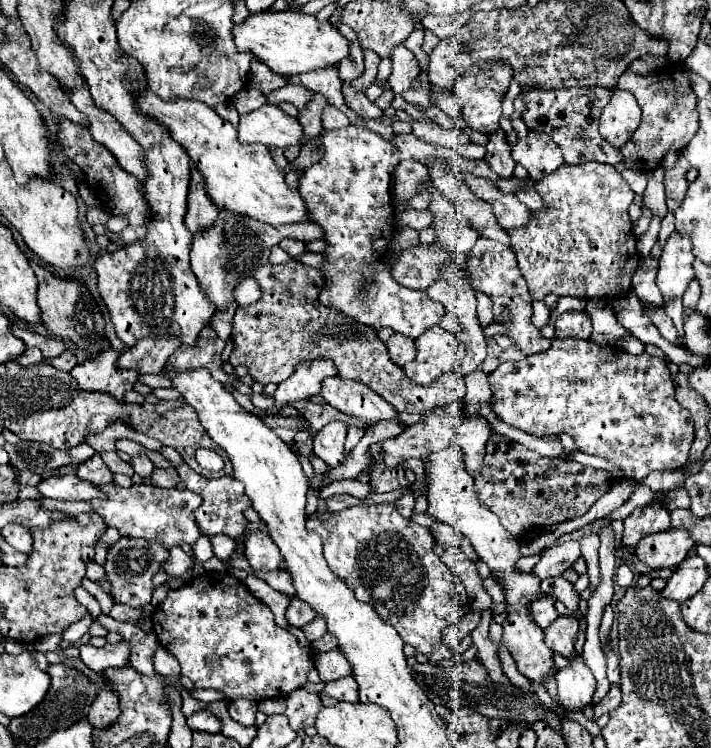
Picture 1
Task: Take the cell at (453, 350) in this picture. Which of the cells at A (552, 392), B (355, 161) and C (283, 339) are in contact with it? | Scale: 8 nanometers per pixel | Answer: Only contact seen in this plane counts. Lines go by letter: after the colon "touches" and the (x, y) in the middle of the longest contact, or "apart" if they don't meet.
A: apart
B: touches (427, 330)
C: touches (422, 384)

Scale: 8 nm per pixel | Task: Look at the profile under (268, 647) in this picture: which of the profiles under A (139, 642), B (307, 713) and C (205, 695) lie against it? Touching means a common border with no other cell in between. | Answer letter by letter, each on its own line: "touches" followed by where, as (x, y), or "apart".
A: touches (157, 637)
B: touches (292, 690)
C: touches (214, 689)

